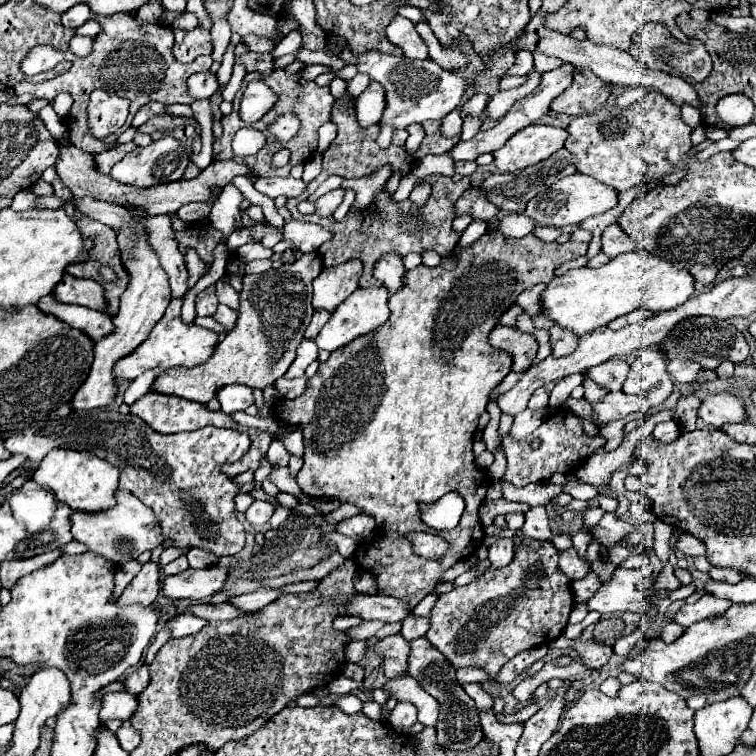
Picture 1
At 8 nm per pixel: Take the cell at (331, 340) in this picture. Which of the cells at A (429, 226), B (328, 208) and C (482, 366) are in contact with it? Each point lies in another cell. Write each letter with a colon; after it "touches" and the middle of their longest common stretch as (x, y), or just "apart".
A: touches (369, 286)
B: apart
C: touches (371, 330)

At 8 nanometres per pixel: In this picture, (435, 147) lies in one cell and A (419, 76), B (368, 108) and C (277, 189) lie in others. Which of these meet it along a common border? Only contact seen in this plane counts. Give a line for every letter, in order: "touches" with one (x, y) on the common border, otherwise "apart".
A: touches (430, 119)
B: apart
C: apart

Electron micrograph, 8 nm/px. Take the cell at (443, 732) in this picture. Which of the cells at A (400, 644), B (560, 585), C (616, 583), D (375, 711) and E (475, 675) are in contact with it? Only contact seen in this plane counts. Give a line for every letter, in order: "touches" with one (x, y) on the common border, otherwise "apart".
A: touches (407, 656)
B: touches (440, 652)
C: apart
D: apart
E: touches (456, 679)

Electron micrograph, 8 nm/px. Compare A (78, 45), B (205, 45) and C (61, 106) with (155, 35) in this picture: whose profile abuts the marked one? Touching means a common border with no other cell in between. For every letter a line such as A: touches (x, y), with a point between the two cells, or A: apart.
A: touches (82, 56)
B: touches (179, 60)
C: touches (70, 96)

